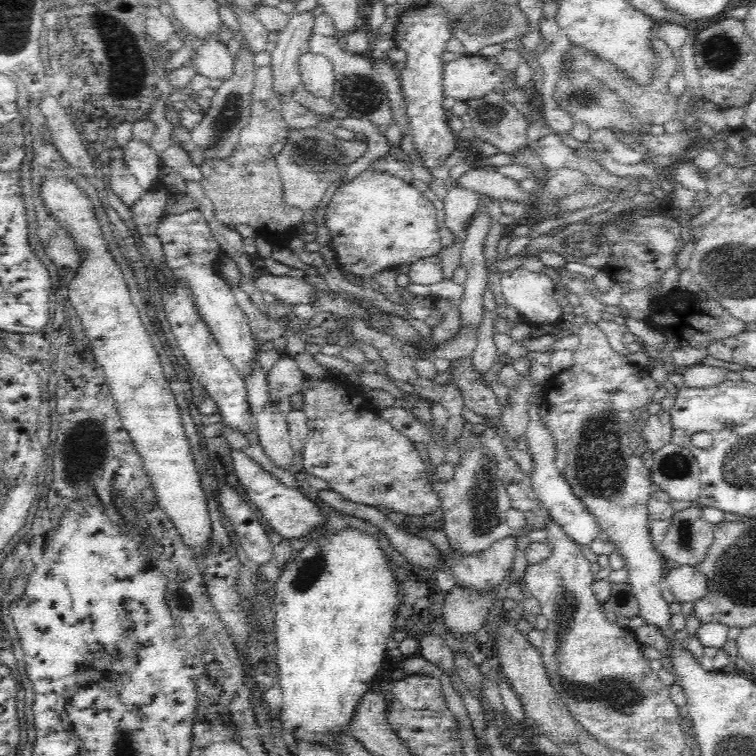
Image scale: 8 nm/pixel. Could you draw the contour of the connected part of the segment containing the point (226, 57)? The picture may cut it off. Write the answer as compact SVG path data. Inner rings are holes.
M214 33L203 36L200 46L194 50L190 68L195 74L208 78L228 79L233 71L233 58L224 43L221 43Z

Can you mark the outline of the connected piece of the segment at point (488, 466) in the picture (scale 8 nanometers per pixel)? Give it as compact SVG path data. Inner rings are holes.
M464 427L460 443L444 452L446 460L455 465L454 477L445 484L434 478L430 484L441 499L440 517L449 546L464 554L480 554L496 542L520 535L506 522L508 511L512 508L511 501L498 475L499 463L484 442L484 432L473 434ZM479 436L480 441L477 440Z

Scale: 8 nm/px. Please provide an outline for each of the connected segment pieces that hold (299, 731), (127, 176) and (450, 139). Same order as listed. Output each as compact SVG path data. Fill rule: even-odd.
M346 527L310 540L297 552L294 560L284 566L273 592L276 615L274 658L278 669L275 682L282 692L283 728L295 737L312 739L331 748L331 734L345 732L360 697L373 689L378 678L378 670L387 654L386 642L393 638L392 632L405 602L402 584L377 536L361 532L358 527Z
M109 162L109 184L108 187L120 199L122 204L132 208L140 198L145 195L145 190L126 168L125 162Z
M428 3L417 5L413 11L404 12L397 21L391 24L391 37L396 41L396 47L402 48L408 59L406 68L399 73L401 94L405 98L408 121L413 129L414 145L427 167L441 166L448 155L457 148L456 134L450 129L450 114L444 110L442 72L443 56L446 54L446 42L452 36L452 27L448 27L448 17L440 6Z

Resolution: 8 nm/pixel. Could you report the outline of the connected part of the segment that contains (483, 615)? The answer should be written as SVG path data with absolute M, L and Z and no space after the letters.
M454 585L446 592L442 608L446 630L456 638L476 634L485 625L489 610L496 603L495 593L478 596L467 588Z

